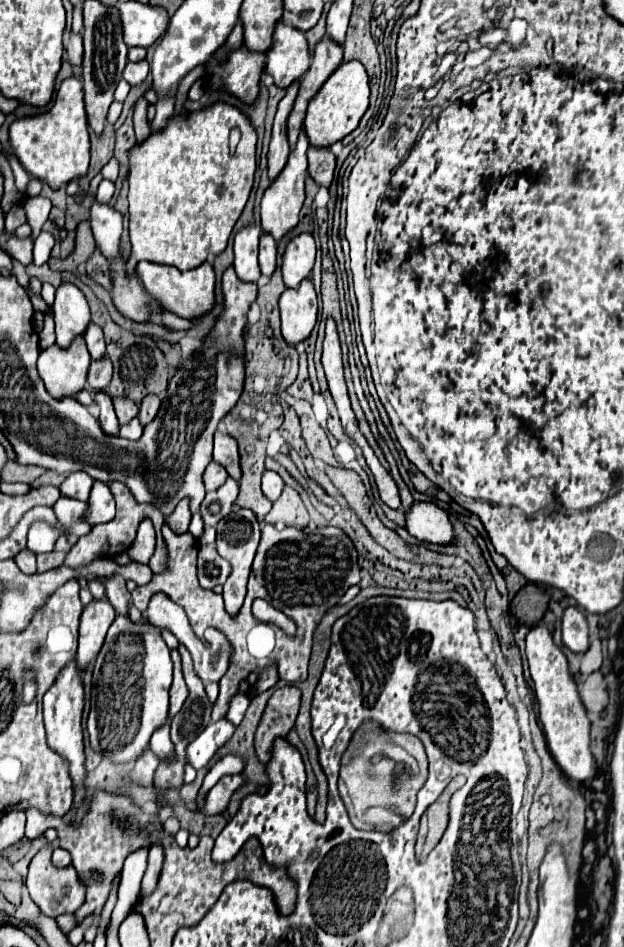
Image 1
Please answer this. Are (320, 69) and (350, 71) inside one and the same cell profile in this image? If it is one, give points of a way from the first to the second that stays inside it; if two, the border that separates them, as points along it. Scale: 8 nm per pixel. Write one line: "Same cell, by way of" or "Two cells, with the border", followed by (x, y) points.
Two cells, with the border (303, 128), (309, 102), (317, 94), (319, 88), (324, 86), (327, 78), (344, 61)

